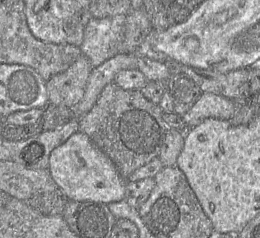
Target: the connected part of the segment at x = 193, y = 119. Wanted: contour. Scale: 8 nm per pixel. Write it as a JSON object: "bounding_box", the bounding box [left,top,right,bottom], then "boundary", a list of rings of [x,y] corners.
{"bounding_box":[182,92,236,129],"boundary":[[[202,92],[195,104],[182,116],[182,119],[190,129],[208,118],[230,119],[235,111],[236,104],[231,99],[209,92]]]}

